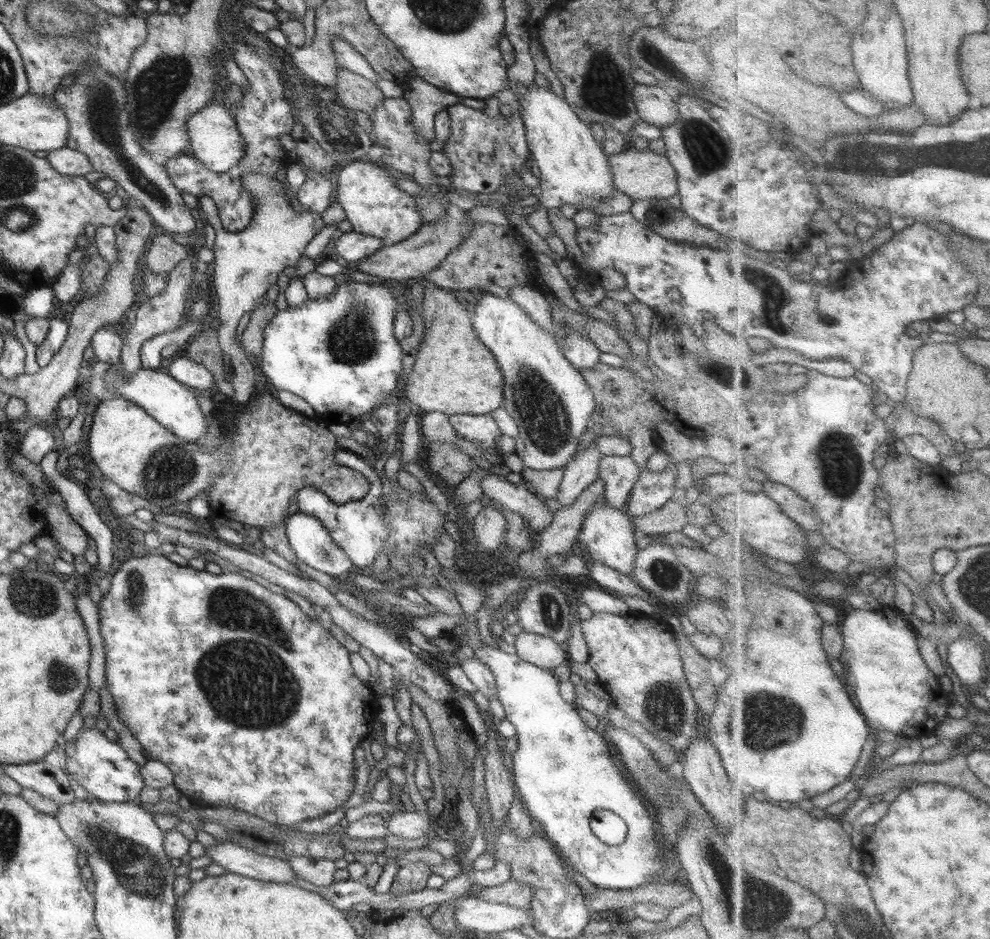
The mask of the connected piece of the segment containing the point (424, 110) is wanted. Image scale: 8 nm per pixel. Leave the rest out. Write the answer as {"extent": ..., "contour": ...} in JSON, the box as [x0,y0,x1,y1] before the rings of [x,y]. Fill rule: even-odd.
{"extent":[402,75,460,144],"contour":[[[412,75],[412,79],[403,83],[402,87],[404,88],[403,98],[406,98],[412,110],[412,126],[416,128],[418,136],[422,136],[426,142],[432,144],[436,138],[435,114],[447,110],[449,106],[457,105],[460,97],[432,86],[420,78],[420,75]]]}

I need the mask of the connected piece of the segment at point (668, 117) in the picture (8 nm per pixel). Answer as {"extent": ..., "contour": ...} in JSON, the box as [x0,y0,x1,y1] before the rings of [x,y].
{"extent":[632,84,678,126],"contour":[[[636,84],[632,88],[632,100],[638,111],[638,118],[654,126],[670,126],[678,120],[675,97],[657,85]]]}

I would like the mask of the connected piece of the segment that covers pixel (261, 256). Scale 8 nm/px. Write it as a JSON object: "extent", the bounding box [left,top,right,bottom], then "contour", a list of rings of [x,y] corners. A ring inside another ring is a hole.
{"extent":[195,171,325,410],"contour":[[[244,171],[240,175],[240,182],[250,192],[255,203],[253,218],[245,230],[226,231],[222,226],[218,207],[210,196],[198,197],[199,206],[195,212],[202,223],[209,223],[216,230],[216,243],[213,249],[216,258],[214,288],[218,296],[218,316],[221,322],[217,329],[217,338],[221,352],[232,362],[231,383],[235,391],[230,399],[238,406],[238,410],[244,410],[248,408],[254,391],[256,370],[236,338],[240,318],[262,304],[266,292],[271,285],[277,283],[281,272],[294,270],[308,244],[320,233],[325,224],[318,212],[296,212],[286,196],[282,182],[275,174],[262,175],[258,171],[252,173]]]}

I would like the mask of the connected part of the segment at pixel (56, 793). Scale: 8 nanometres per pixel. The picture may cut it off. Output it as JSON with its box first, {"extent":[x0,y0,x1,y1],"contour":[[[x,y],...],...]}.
{"extent":[2,760,76,804],"contour":[[[44,760],[28,764],[2,764],[2,769],[22,788],[32,789],[60,804],[72,804],[76,799],[68,777],[58,766],[54,767]]]}

